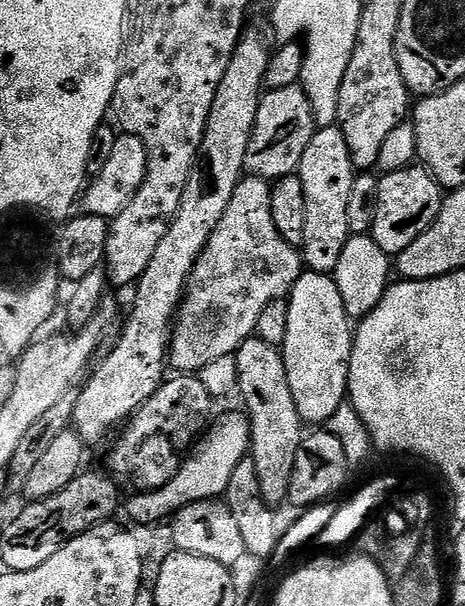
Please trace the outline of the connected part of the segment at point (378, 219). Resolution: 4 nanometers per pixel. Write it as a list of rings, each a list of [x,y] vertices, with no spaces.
[[[413,166],[403,168],[397,172],[385,172],[378,180],[378,198],[376,199],[376,209],[374,210],[374,222],[370,233],[373,240],[378,242],[378,246],[389,258],[395,258],[414,238],[426,234],[426,230],[438,218],[440,205],[442,203],[442,189],[439,182],[432,177],[431,172],[423,166]]]

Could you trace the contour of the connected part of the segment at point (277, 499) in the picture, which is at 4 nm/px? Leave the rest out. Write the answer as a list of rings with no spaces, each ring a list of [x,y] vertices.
[[[253,338],[236,351],[235,360],[239,376],[238,392],[244,395],[243,407],[252,435],[250,458],[254,462],[254,470],[258,470],[258,490],[262,490],[262,498],[268,505],[283,505],[290,490],[294,458],[298,458],[300,441],[306,435],[298,406],[294,406],[294,394],[290,394],[290,382],[286,382],[284,358],[277,345]]]

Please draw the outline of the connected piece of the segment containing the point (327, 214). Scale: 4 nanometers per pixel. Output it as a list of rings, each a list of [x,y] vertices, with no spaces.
[[[339,126],[317,128],[298,169],[302,190],[306,190],[306,238],[302,245],[302,260],[307,271],[335,273],[338,258],[346,246],[348,207],[352,204],[352,187],[356,184],[357,169],[352,167],[350,150]]]

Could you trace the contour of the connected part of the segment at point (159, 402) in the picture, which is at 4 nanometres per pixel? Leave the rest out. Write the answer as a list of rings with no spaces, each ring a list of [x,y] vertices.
[[[176,374],[173,377],[173,380],[172,377],[165,379],[159,390],[123,425],[108,456],[107,471],[121,481],[132,480],[133,489],[152,492],[166,486],[166,482],[178,474],[181,460],[205,431],[213,415],[213,396],[207,392],[199,375]]]

